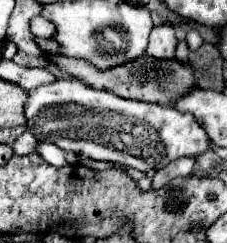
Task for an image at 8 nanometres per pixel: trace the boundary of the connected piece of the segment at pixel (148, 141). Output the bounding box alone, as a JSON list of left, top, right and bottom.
[26,79,208,171]

